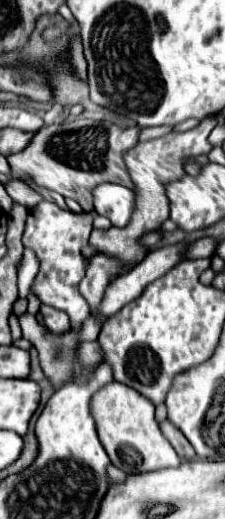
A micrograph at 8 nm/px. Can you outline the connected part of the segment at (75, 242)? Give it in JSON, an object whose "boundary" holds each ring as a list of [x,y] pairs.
{"boundary":[[[40,201],[36,207],[30,209],[26,231],[24,231],[24,247],[34,249],[40,259],[40,271],[36,281],[32,283],[34,293],[38,293],[44,305],[56,307],[70,315],[70,323],[74,331],[80,331],[82,323],[90,317],[90,307],[86,305],[84,297],[78,293],[78,281],[84,273],[84,259],[80,249],[88,243],[92,231],[92,217],[86,213],[70,213],[60,209],[50,201]]]}

